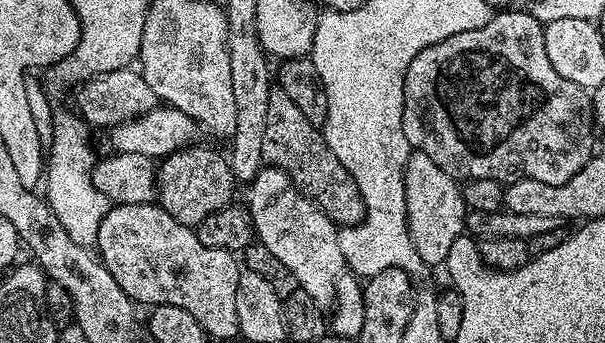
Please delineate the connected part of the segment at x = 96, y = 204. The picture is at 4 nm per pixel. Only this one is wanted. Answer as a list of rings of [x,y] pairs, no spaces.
[[[58,111],[54,116],[54,139],[44,168],[44,198],[49,203],[56,221],[64,225],[68,237],[72,237],[72,241],[80,245],[90,247],[97,244],[100,221],[104,221],[112,204],[107,195],[96,190],[90,180],[90,173],[96,162],[94,151],[89,147],[91,128],[85,119],[71,111]]]

